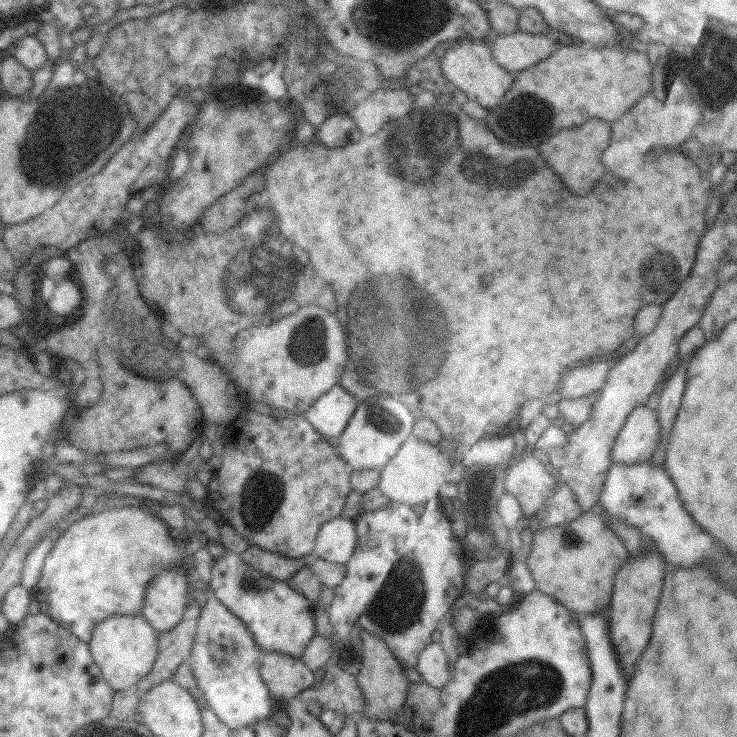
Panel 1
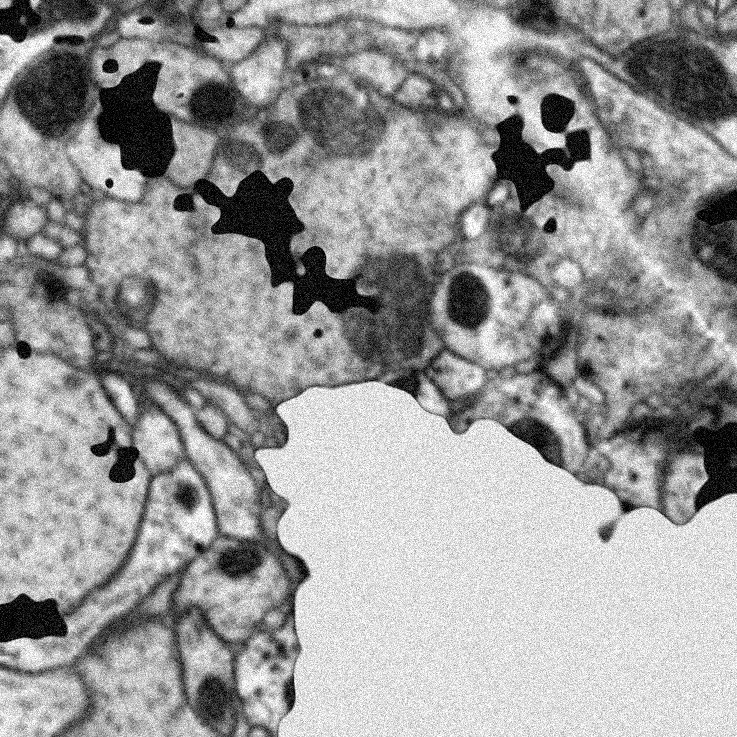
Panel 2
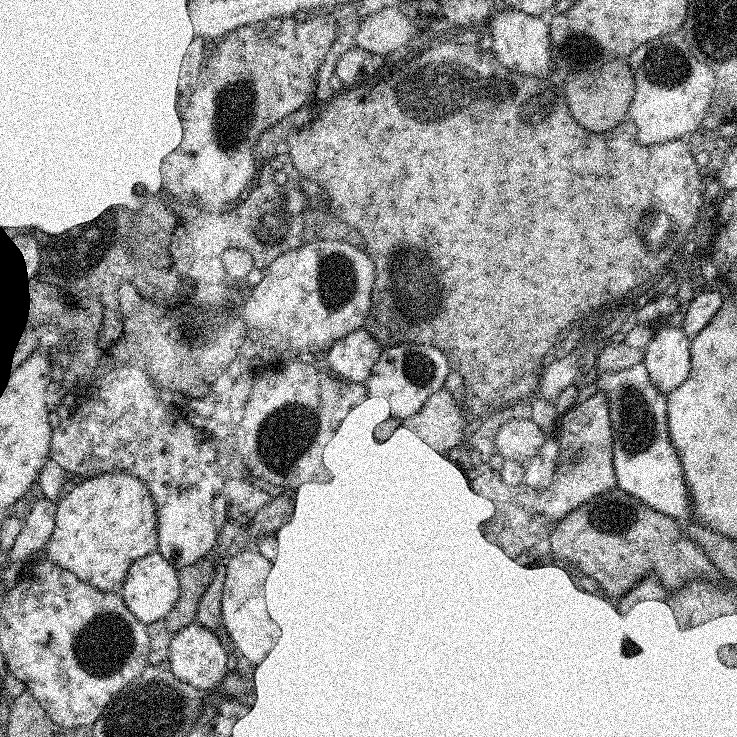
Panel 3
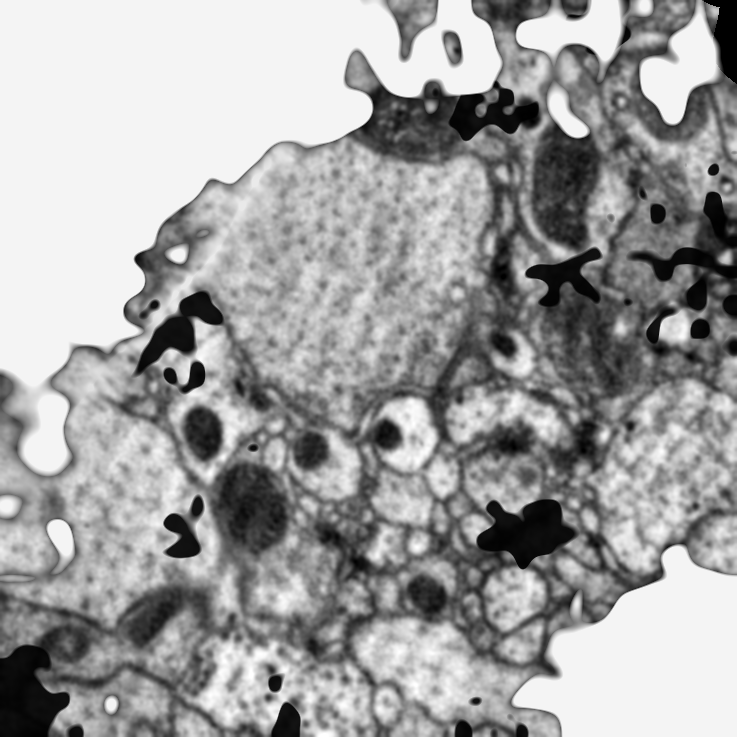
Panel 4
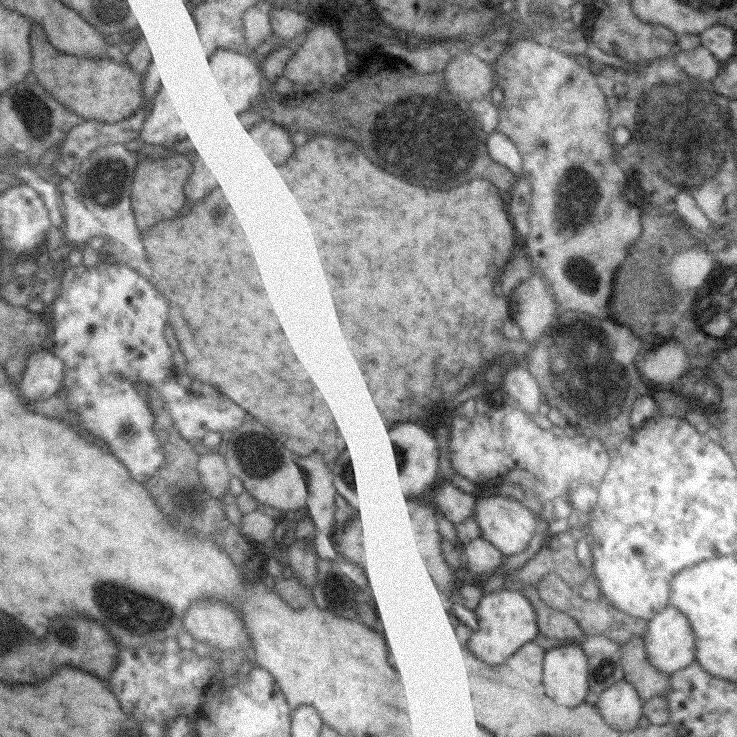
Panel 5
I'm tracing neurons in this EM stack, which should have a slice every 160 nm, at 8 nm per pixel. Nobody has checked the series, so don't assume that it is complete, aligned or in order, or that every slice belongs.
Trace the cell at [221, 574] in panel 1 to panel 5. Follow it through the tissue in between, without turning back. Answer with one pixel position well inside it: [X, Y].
[505, 620]

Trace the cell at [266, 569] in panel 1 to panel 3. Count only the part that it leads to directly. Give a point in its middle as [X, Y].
[281, 513]

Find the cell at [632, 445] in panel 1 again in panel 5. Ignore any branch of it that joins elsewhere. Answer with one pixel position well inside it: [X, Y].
[41, 377]

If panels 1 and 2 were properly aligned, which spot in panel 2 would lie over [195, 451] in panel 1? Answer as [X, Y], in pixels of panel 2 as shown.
[589, 397]

